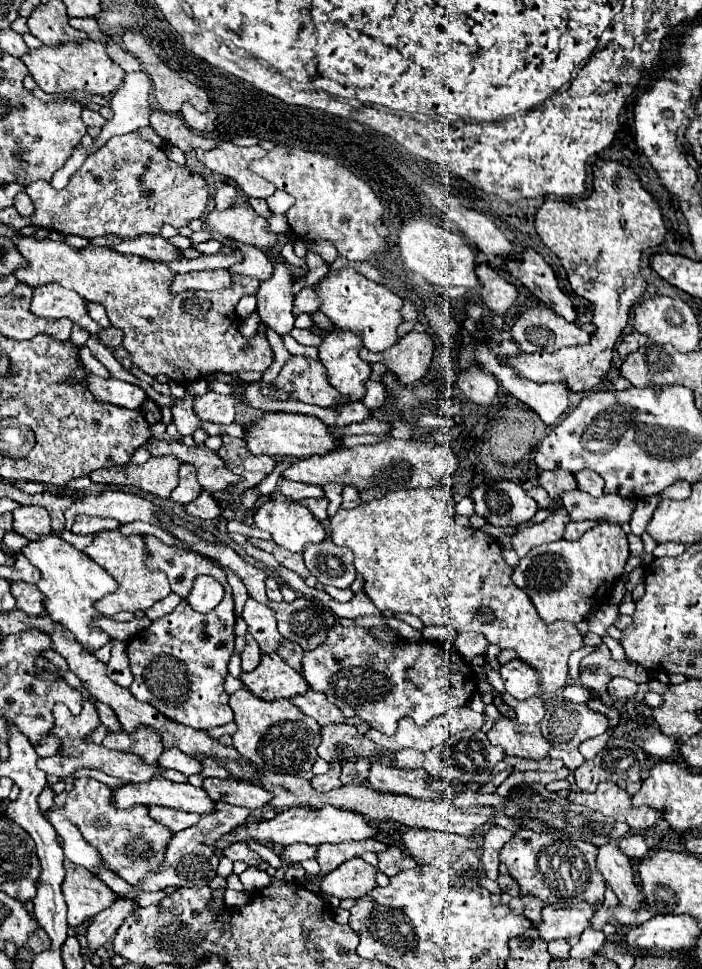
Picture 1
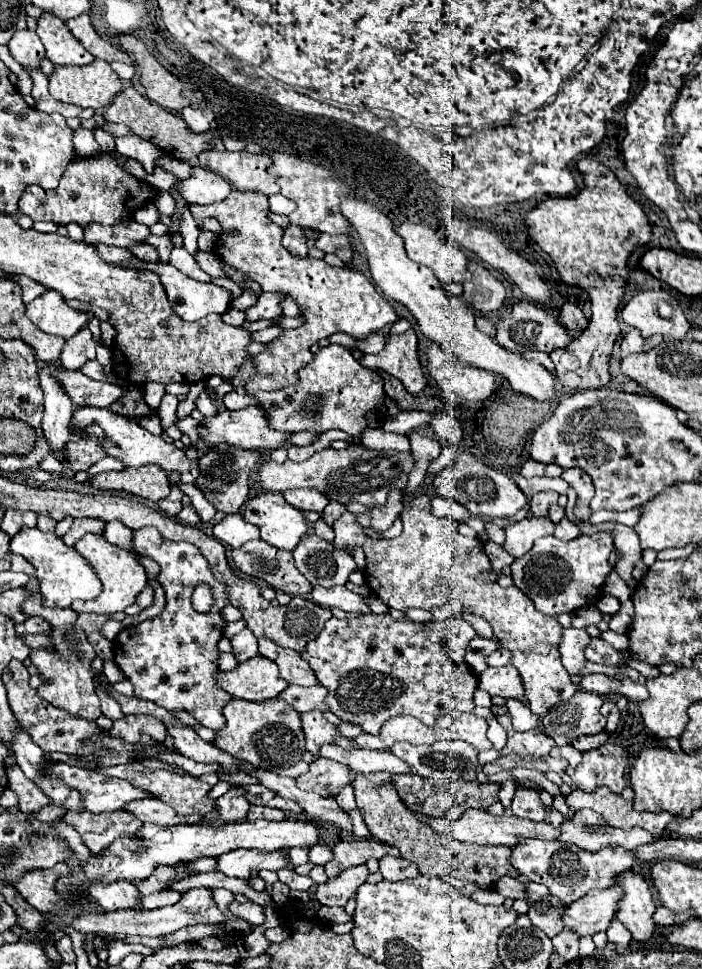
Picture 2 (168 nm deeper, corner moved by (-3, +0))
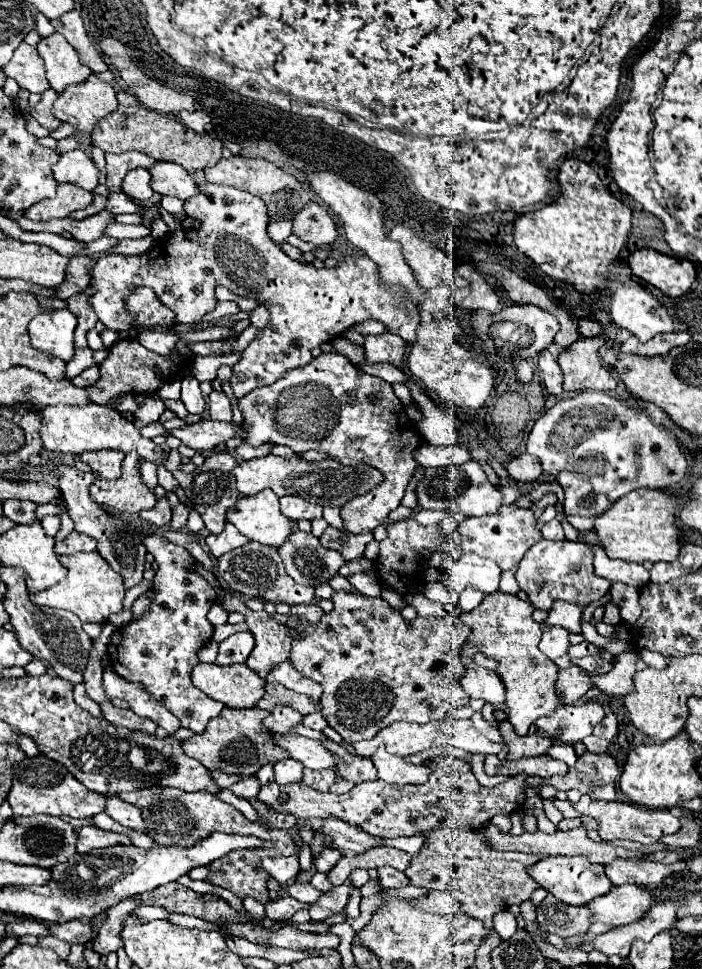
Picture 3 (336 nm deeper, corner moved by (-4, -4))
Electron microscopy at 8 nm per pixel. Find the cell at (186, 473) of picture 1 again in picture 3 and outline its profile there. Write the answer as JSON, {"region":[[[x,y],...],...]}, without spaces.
{"region":[[[157,485],[153,491],[155,491],[155,495],[159,497],[157,505],[155,505],[153,509],[143,511],[139,517],[141,517],[143,521],[151,523],[151,525],[157,525],[157,527],[169,525],[169,523],[171,523],[171,505],[169,505],[169,501],[167,501],[167,491],[165,491],[161,485]]]}

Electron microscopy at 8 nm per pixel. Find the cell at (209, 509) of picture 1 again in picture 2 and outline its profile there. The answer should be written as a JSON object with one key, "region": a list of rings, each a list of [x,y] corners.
{"region":[[[182,497],[182,511],[176,515],[182,523],[188,523],[188,525],[196,525],[196,523],[200,523],[200,517],[196,515],[196,511],[194,511],[194,507],[192,507],[192,503],[190,503],[190,497]]]}

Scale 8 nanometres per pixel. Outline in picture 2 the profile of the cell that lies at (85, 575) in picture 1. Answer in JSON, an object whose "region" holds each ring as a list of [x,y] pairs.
{"region":[[[22,527],[22,531],[10,539],[10,553],[18,553],[34,565],[36,577],[40,579],[40,595],[44,607],[66,609],[74,599],[94,599],[102,591],[102,583],[88,567],[88,563],[76,553],[76,549],[64,545],[62,539],[50,531],[44,533],[36,527]]]}

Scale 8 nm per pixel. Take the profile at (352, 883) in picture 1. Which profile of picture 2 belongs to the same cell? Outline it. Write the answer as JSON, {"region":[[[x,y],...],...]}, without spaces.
{"region":[[[366,865],[350,867],[342,871],[338,877],[330,879],[328,883],[318,885],[316,899],[320,901],[320,905],[326,905],[326,907],[334,907],[334,905],[344,907],[346,901],[356,895],[358,887],[366,881],[366,877],[368,877]]]}

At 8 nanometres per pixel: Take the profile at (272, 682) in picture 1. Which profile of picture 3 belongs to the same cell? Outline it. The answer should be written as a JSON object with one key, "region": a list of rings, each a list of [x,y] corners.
{"region":[[[201,663],[191,673],[191,681],[211,699],[223,701],[227,707],[247,709],[255,707],[265,691],[265,679],[261,679],[247,665],[207,665]]]}

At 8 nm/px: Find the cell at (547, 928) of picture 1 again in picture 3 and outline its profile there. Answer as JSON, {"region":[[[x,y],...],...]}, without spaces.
{"region":[[[619,885],[609,893],[595,897],[587,903],[591,911],[591,923],[605,923],[609,927],[619,927],[641,919],[653,903],[653,897],[637,885]]]}

